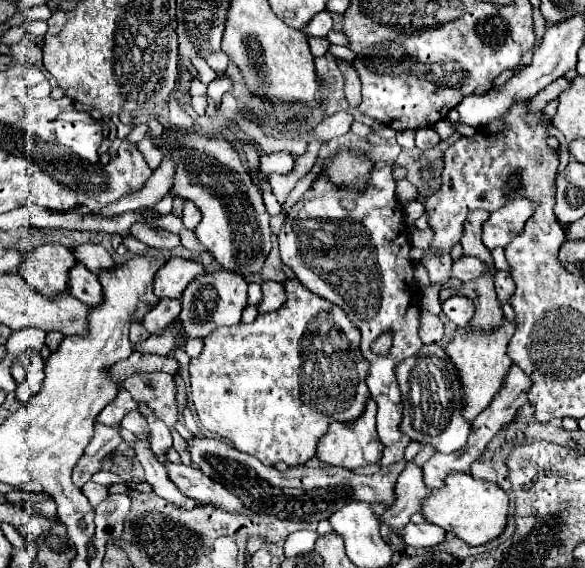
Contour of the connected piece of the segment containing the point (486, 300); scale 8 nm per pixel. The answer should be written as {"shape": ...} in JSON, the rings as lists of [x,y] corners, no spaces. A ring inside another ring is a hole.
{"shape":[[[491,272],[469,284],[463,283],[460,288],[442,289],[439,295],[440,302],[443,303],[451,297],[451,294],[463,294],[473,300],[475,318],[469,324],[473,330],[487,332],[487,330],[495,330],[503,324],[503,310],[497,300],[497,294],[495,294],[494,277]]]}

